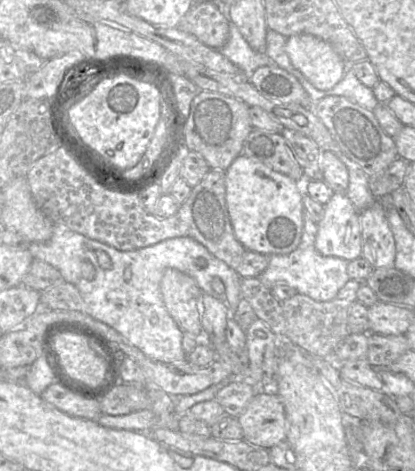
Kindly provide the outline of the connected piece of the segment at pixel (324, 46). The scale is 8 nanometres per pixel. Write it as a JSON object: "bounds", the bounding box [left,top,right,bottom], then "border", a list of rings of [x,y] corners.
{"bounds":[285,34,349,90],"border":[[[310,34],[288,37],[285,52],[293,67],[319,90],[333,88],[349,65],[331,44]]]}

